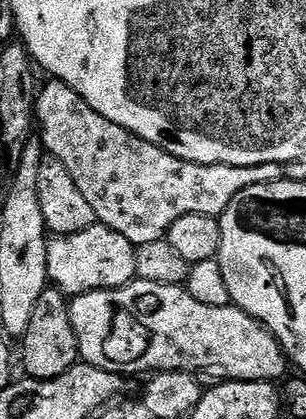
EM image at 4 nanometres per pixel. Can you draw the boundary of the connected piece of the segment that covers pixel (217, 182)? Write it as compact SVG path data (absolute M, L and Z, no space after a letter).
M47 80L40 85L35 100L35 120L37 123L37 138L42 142L43 149L50 157L65 164L65 172L73 176L73 184L81 191L81 196L89 200L96 219L102 225L113 228L125 240L129 240L137 248L141 244L153 244L166 239L167 230L181 216L200 214L201 216L218 216L245 188L253 188L257 184L284 181L284 167L277 162L261 164L260 166L210 166L197 164L189 160L181 160L153 144L149 140L141 140L133 132L121 128L121 124L113 124L113 120L105 120L69 84L58 80Z

